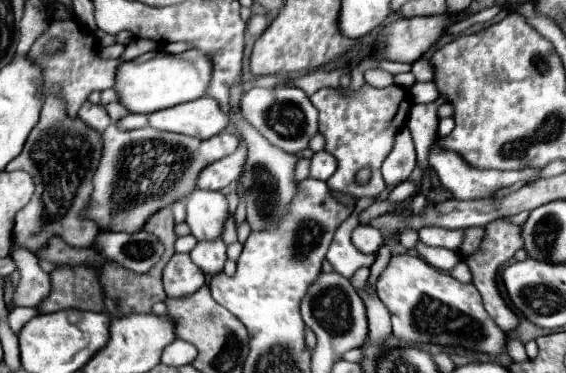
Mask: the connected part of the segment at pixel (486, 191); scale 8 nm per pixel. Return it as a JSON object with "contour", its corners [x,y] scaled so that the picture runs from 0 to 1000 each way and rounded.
{"contour":[[[772,381],[761,397],[758,413],[758,445],[772,461],[783,504],[790,504],[800,531],[807,536],[853,536],[871,525],[875,509],[892,504],[892,499],[906,499],[910,488],[924,488],[924,493],[938,493],[945,483],[952,483],[956,456],[952,450],[928,450],[928,456],[910,456],[910,461],[885,461],[885,456],[839,456],[836,445],[825,445],[822,434],[814,434],[814,418],[804,408],[790,408],[790,402],[776,402]]]}

